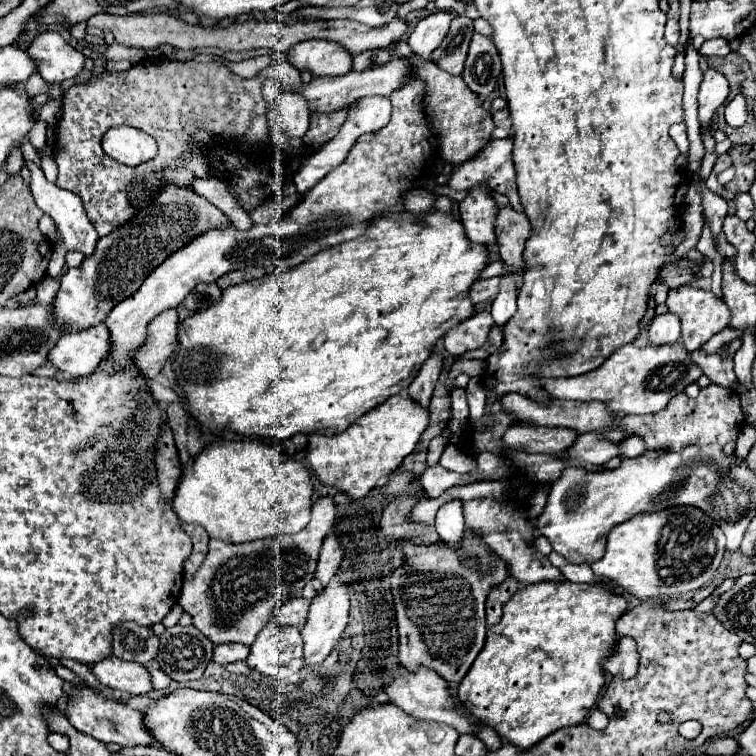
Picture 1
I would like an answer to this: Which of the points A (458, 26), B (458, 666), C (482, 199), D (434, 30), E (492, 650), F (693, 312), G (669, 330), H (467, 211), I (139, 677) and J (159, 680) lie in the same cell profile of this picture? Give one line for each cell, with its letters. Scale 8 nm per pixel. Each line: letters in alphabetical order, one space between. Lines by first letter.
A
B
C H
D
E
F
G
I
J

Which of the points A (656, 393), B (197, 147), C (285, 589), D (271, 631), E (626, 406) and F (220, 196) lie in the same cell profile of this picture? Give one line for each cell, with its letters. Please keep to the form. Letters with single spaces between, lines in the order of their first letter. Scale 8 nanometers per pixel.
A E
B
C
D
F

